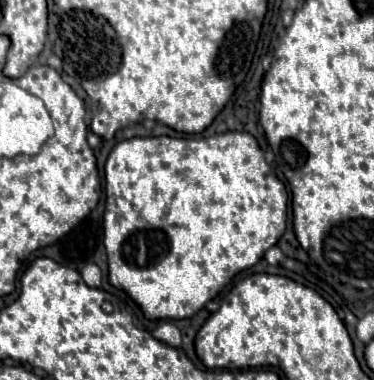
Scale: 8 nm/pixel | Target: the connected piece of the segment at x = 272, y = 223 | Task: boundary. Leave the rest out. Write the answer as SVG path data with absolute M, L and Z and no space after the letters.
M220 133L200 139L184 137L134 137L118 143L106 159L106 213L104 213L104 245L108 253L110 267L110 285L122 289L132 297L132 301L142 309L144 317L150 321L158 319L186 319L196 315L206 301L220 295L220 291L234 281L234 277L250 267L254 267L264 253L276 245L286 229L286 187L272 173L270 165L264 159L256 139L250 133Z

